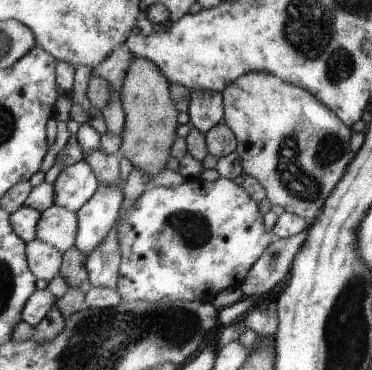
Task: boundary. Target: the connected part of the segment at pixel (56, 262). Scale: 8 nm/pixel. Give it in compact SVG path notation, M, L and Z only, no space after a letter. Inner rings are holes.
M36 238L25 243L25 257L35 280L48 282L59 274L61 252Z

